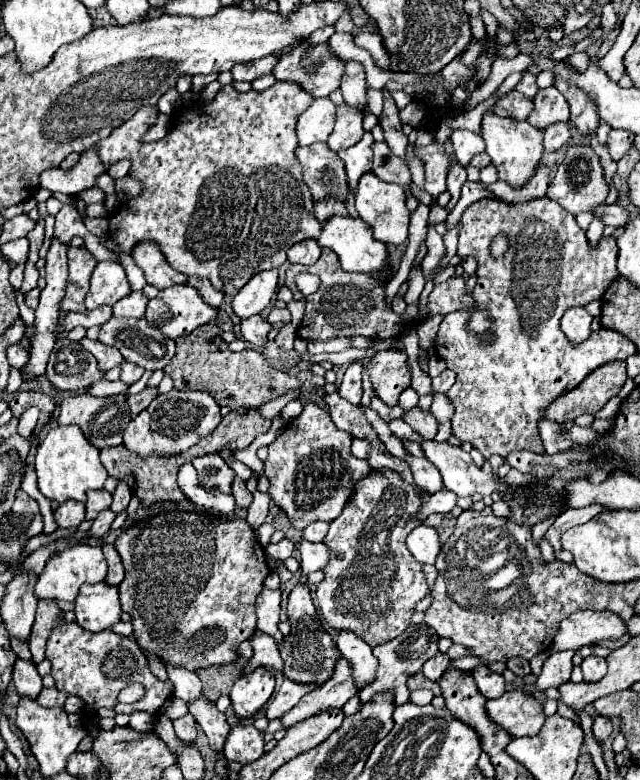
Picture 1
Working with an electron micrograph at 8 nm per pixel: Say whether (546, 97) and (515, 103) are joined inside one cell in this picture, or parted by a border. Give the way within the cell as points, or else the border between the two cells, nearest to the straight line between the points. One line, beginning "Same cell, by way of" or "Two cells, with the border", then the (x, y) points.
Two cells, with the border (527, 122), (529, 116), (533, 113), (534, 110), (534, 104), (532, 99)

